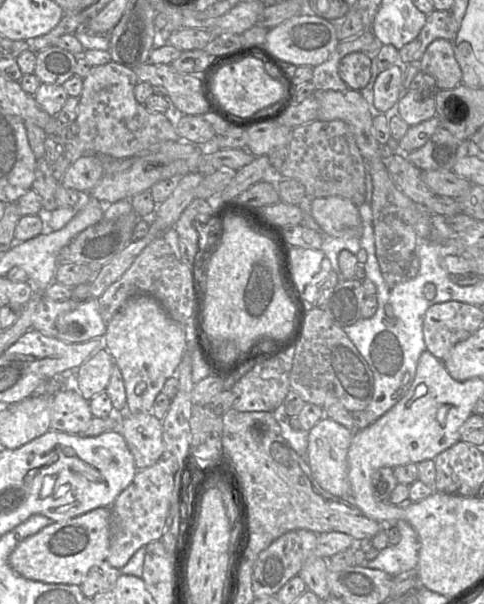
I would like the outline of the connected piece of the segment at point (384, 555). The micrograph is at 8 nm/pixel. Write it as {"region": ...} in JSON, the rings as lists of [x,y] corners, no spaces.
{"region":[[[399,520],[395,524],[400,533],[400,541],[381,550],[372,560],[365,560],[361,567],[378,569],[389,576],[416,568],[419,553],[419,540],[416,531],[406,521]]]}

